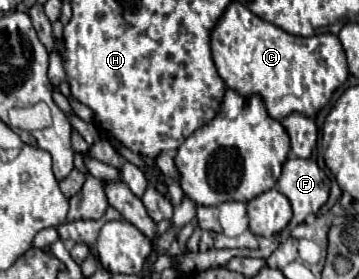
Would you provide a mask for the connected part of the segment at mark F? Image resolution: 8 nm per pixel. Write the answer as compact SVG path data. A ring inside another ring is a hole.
M289 158L283 164L283 172L277 180L279 192L283 196L289 198L291 206L293 206L293 222L303 222L309 214L317 214L319 208L327 202L329 198L329 178L327 174L319 168L317 162L313 158Z

